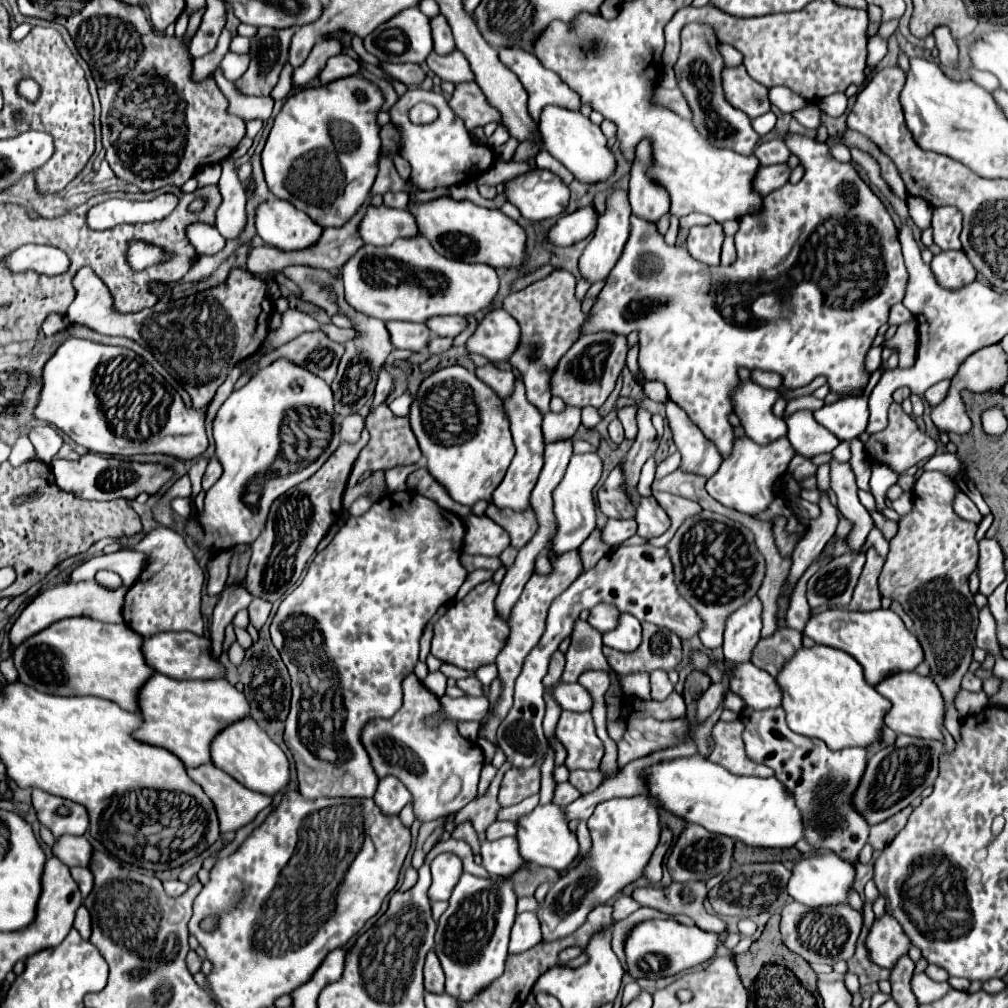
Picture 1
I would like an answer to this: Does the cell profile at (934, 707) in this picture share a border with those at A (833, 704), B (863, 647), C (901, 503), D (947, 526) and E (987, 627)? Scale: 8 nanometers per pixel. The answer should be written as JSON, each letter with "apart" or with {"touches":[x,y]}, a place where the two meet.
{"A":{"touches":[887,707]},"B":{"touches":[893,673]},"C":"apart","D":{"touches":[937,687]},"E":"apart"}

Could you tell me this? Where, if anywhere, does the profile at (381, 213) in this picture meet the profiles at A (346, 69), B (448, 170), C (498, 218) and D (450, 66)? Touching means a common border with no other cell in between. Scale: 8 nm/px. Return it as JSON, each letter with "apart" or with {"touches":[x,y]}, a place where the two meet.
{"A":"apart","B":"apart","C":{"touches":[414,220]},"D":"apart"}

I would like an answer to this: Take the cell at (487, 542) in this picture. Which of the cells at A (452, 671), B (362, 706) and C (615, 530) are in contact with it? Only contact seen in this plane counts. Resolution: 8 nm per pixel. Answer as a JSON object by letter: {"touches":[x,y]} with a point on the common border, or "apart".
{"A":"apart","B":{"touches":[464,531]},"C":"apart"}

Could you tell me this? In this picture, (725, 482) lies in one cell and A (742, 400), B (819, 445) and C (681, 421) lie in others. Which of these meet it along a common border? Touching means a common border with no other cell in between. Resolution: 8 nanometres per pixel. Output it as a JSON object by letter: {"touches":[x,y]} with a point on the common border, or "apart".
{"A":{"touches":[764,443]},"B":{"touches":[790,444]},"C":{"touches":[716,470]}}

